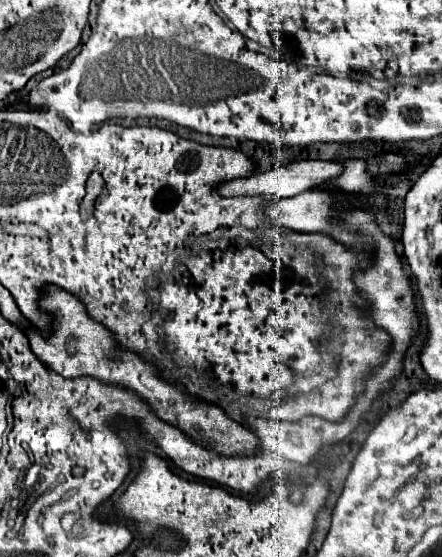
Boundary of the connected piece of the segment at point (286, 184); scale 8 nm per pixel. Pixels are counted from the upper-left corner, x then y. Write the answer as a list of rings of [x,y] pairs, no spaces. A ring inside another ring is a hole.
[[[298,160],[292,162],[288,166],[278,166],[260,174],[252,174],[252,176],[244,176],[244,178],[234,178],[234,180],[226,180],[220,182],[220,186],[214,188],[214,194],[218,196],[260,196],[260,194],[272,194],[278,198],[290,198],[296,196],[304,190],[310,190],[318,184],[324,184],[326,180],[336,178],[336,174],[340,174],[340,164],[338,162],[324,162],[324,160]]]

